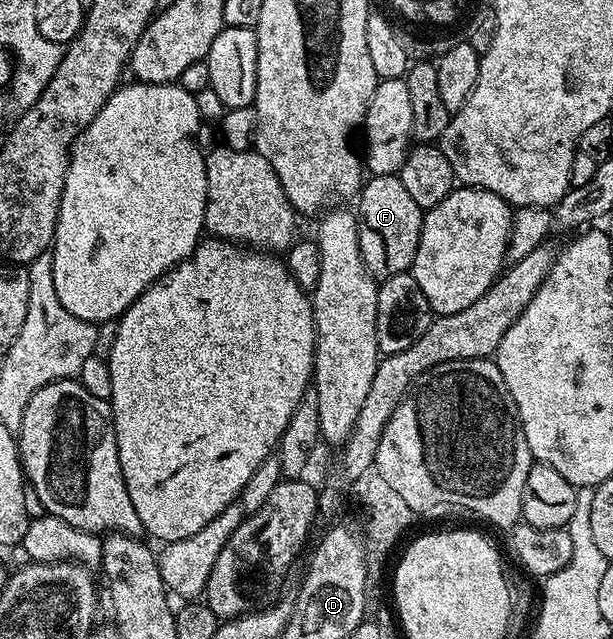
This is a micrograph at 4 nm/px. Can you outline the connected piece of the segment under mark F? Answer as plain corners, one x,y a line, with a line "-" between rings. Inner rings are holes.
396,174
372,175
359,191
355,213
359,248
370,274
378,280
384,280
406,273
412,267
415,252
419,248
423,211
407,193
407,188
403,188
401,177

